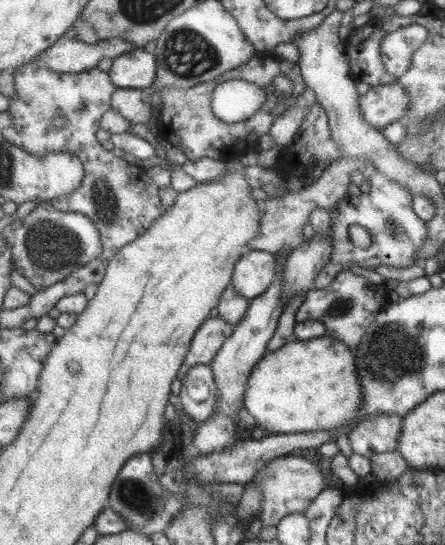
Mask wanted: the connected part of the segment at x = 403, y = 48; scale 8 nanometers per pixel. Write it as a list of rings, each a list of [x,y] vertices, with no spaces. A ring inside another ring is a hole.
[[[417,23],[400,26],[380,38],[379,58],[388,74],[399,77],[410,64],[412,53],[427,37],[427,30]]]

